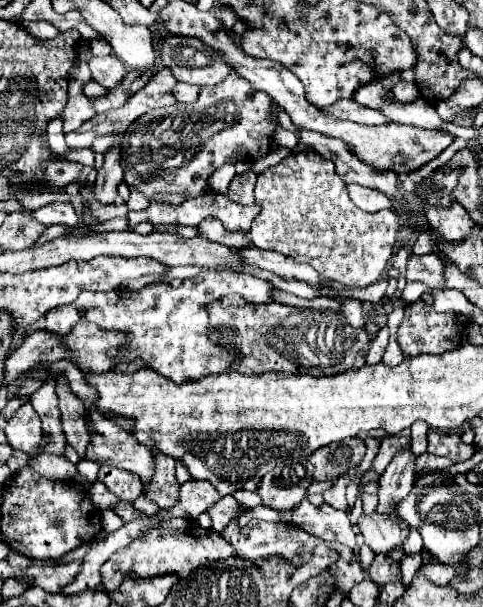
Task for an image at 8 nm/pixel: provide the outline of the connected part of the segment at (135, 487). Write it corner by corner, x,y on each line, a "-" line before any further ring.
103,464
99,470
99,480
105,482
107,488
125,502
133,502
135,498
139,498
143,494
141,478
127,470
119,470
119,468

